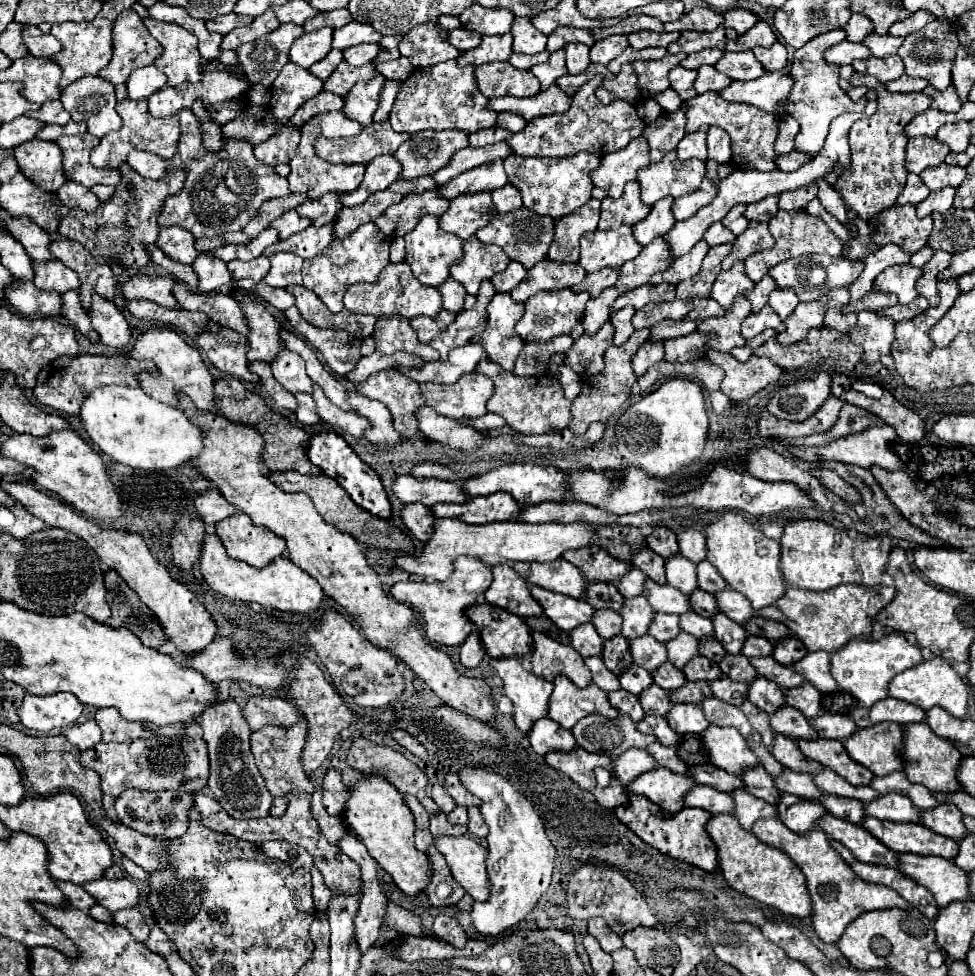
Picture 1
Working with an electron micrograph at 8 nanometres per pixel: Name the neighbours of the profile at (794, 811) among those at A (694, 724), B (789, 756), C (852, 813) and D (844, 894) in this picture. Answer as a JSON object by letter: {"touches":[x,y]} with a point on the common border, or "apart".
{"A":"apart","B":"apart","C":{"touches":[821,805]},"D":{"touches":[793,830]}}

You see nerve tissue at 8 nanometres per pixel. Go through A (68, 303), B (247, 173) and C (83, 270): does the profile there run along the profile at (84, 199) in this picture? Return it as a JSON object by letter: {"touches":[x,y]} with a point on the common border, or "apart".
{"A":"apart","B":"apart","C":"apart"}

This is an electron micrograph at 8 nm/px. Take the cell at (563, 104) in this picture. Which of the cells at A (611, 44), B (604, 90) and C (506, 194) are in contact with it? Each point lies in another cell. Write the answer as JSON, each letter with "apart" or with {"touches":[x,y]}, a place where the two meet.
{"A":"apart","B":"apart","C":"apart"}

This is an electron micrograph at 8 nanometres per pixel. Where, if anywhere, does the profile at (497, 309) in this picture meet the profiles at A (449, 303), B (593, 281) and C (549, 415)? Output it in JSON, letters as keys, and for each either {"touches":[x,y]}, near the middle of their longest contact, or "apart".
{"A":"apart","B":"apart","C":{"touches":[498,363]}}

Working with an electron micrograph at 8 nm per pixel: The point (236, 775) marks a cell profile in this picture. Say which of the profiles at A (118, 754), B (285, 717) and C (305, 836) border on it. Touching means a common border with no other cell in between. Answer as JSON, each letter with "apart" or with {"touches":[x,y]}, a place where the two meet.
{"A":{"touches":[208,760]},"B":{"touches":[246,720]},"C":{"touches":[257,766]}}

